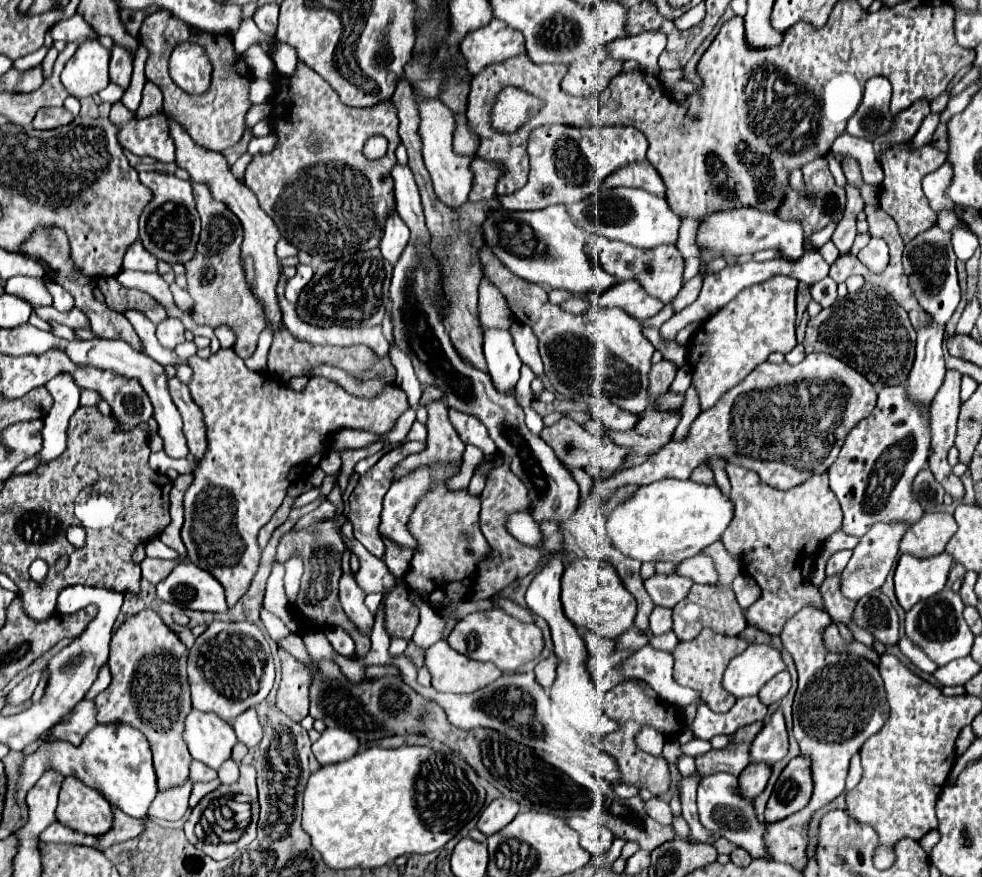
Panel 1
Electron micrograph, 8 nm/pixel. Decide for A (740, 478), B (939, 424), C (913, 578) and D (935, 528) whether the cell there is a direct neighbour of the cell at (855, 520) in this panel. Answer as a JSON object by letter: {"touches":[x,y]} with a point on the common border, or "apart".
{"A":{"touches":[836,499]},"B":{"touches":[931,437]},"C":"apart","D":{"touches":[919,519]}}

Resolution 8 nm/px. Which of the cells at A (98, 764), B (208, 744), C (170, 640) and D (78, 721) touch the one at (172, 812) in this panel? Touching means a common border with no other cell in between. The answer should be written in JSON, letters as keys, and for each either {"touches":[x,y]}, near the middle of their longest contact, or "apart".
{"A":{"touches":[151,803]},"B":"apart","C":{"touches":[174,787]},"D":"apart"}

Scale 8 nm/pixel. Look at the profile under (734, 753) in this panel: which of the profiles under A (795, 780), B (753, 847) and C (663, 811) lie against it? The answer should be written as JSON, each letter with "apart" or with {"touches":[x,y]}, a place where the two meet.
{"A":"apart","B":{"touches":[721,771]},"C":"apart"}

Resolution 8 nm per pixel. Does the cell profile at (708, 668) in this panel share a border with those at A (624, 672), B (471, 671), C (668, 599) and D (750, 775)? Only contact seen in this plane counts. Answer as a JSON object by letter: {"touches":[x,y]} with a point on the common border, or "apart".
{"A":{"touches":[680,683]},"B":"apart","C":"apart","D":"apart"}

